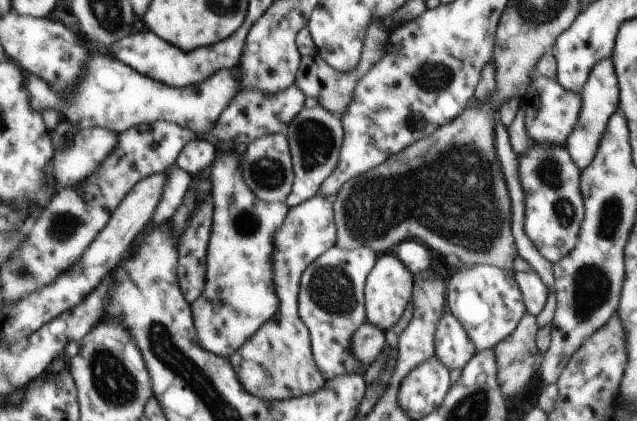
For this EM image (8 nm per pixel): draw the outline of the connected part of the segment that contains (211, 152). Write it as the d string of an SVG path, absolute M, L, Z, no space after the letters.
M197 136L195 140L191 140L183 148L183 151L179 152L175 164L194 177L212 164L216 156L216 150L211 142Z

